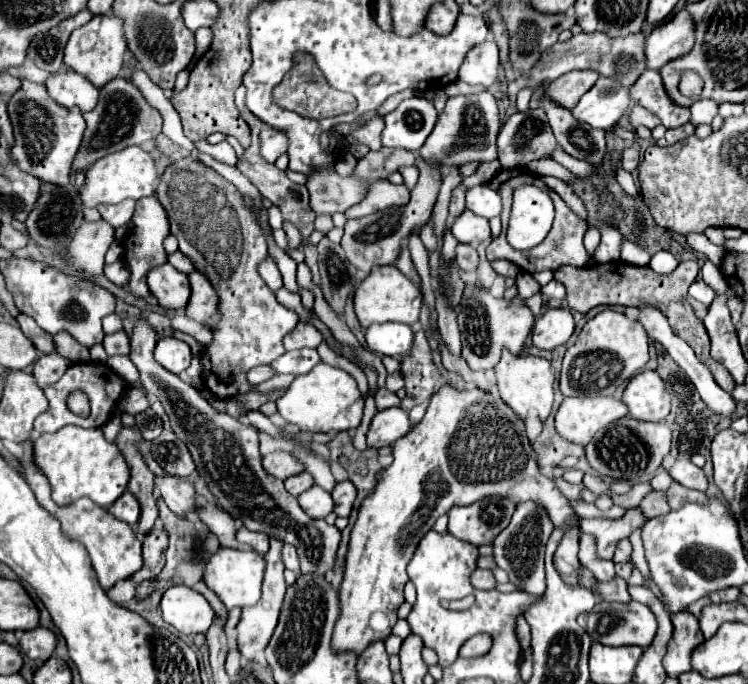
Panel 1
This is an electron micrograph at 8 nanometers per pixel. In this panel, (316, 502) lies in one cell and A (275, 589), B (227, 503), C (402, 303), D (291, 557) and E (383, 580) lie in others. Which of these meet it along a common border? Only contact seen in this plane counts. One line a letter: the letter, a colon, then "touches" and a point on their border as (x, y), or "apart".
A: apart
B: touches (305, 511)
C: apart
D: apart
E: apart

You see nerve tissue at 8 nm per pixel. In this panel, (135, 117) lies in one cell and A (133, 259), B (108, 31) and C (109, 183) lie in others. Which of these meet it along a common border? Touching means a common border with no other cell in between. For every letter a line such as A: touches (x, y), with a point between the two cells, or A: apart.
A: apart
B: touches (109, 81)
C: touches (113, 152)

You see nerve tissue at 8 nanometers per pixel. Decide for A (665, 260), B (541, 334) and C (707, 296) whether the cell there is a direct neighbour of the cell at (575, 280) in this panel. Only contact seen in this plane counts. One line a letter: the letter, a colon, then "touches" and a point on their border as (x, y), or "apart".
A: touches (663, 273)
B: touches (569, 308)
C: touches (689, 286)

